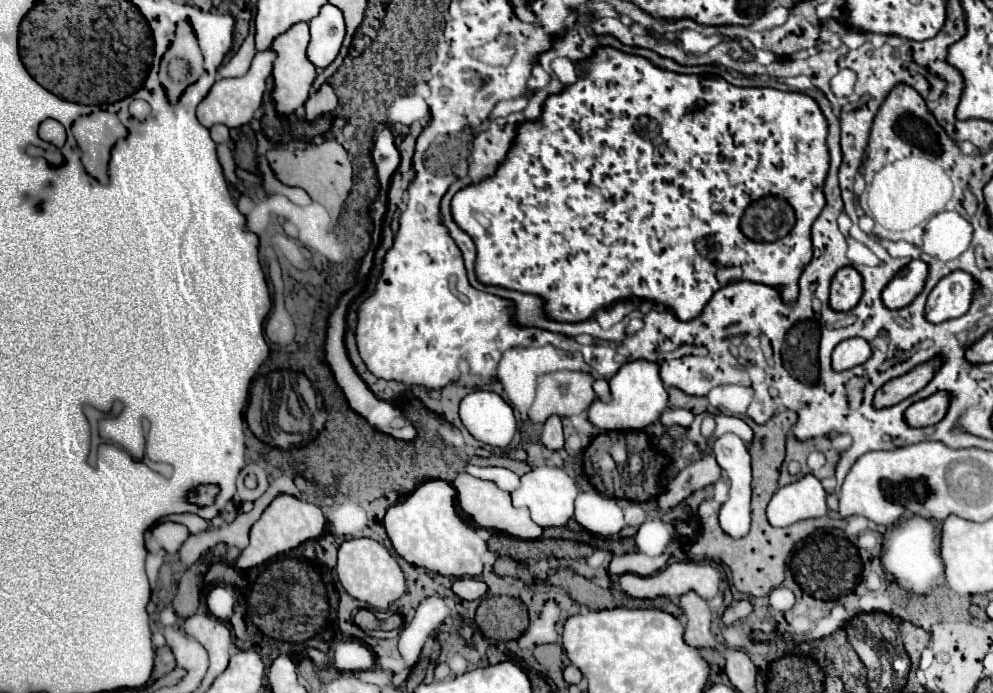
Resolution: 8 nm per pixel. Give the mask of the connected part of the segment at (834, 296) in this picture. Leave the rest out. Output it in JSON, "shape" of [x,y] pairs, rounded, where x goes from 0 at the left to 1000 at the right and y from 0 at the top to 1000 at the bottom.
{"shape":[[[850,385],[842,394],[836,414],[836,443],[840,449],[856,449],[868,429],[868,400],[862,388]]]}

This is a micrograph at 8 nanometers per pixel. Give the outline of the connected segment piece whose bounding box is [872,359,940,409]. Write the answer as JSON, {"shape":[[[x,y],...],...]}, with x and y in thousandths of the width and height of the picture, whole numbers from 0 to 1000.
{"shape":[[[941,518],[941,521],[935,521],[931,527],[924,527],[922,532],[918,532],[916,538],[908,541],[908,544],[902,544],[898,550],[894,550],[892,556],[888,556],[882,570],[880,570],[880,579],[878,584],[882,590],[890,590],[890,587],[898,587],[910,576],[914,576],[916,570],[924,567],[928,558],[935,556],[935,550],[941,544],[941,535],[945,532],[947,521]]]}

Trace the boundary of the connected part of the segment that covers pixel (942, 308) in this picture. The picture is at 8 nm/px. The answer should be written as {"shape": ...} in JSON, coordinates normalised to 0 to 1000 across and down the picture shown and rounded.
{"shape":[[[961,391],[937,420],[931,455],[937,466],[949,466],[967,457],[975,449],[979,437],[979,423],[983,417],[981,403],[973,391]]]}

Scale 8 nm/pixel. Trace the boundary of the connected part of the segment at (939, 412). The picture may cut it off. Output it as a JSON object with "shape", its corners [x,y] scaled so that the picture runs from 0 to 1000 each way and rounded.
{"shape":[[[941,567],[939,573],[916,584],[910,593],[910,608],[914,608],[914,613],[918,613],[918,616],[943,613],[953,599],[955,582],[957,582],[955,567]]]}

